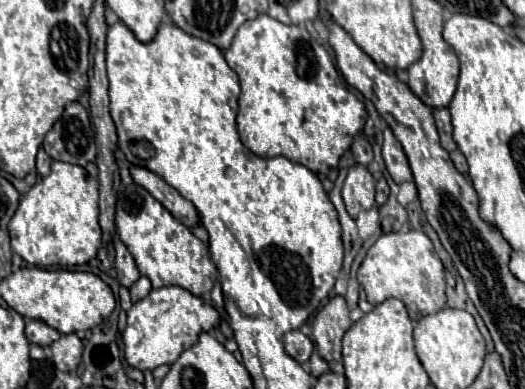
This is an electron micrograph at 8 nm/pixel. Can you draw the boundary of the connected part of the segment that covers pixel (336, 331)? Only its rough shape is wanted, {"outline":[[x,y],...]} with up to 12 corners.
{"outline":[[344,298],[314,318],[312,336],[326,362],[342,360],[342,336],[352,326]]}

